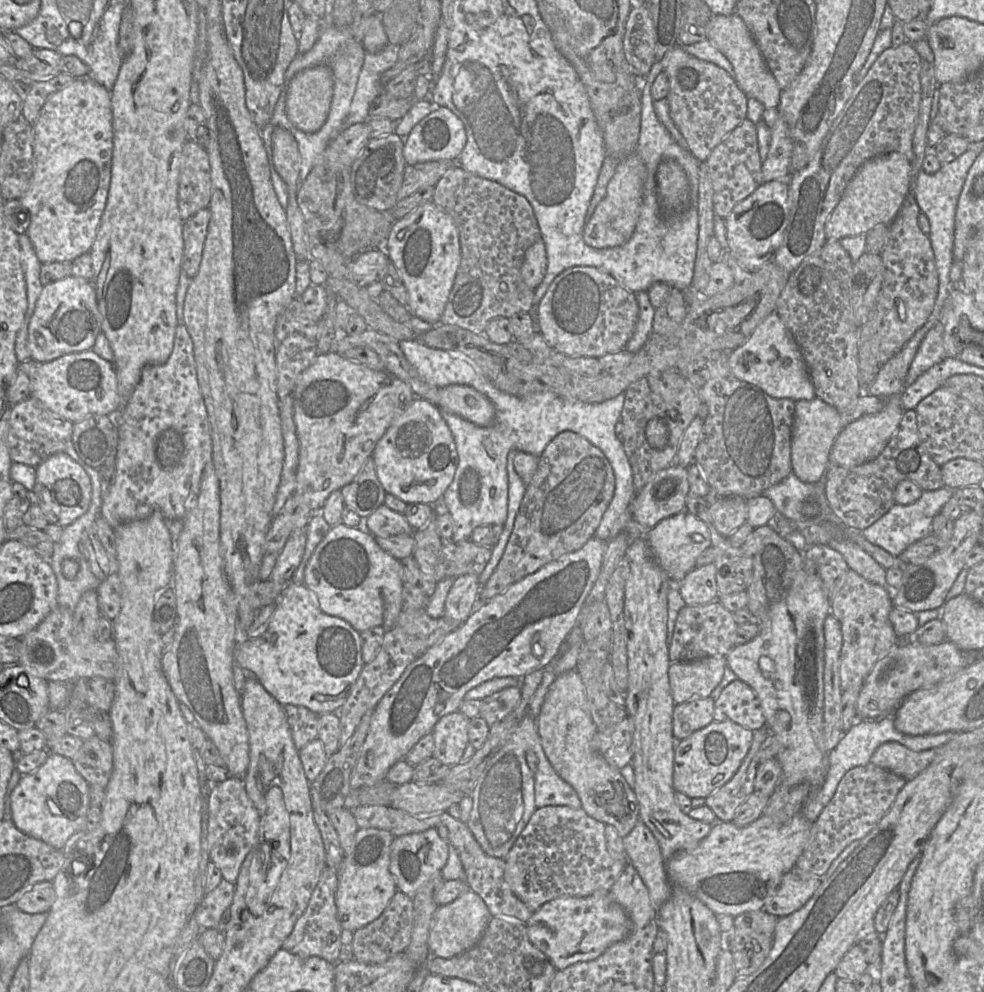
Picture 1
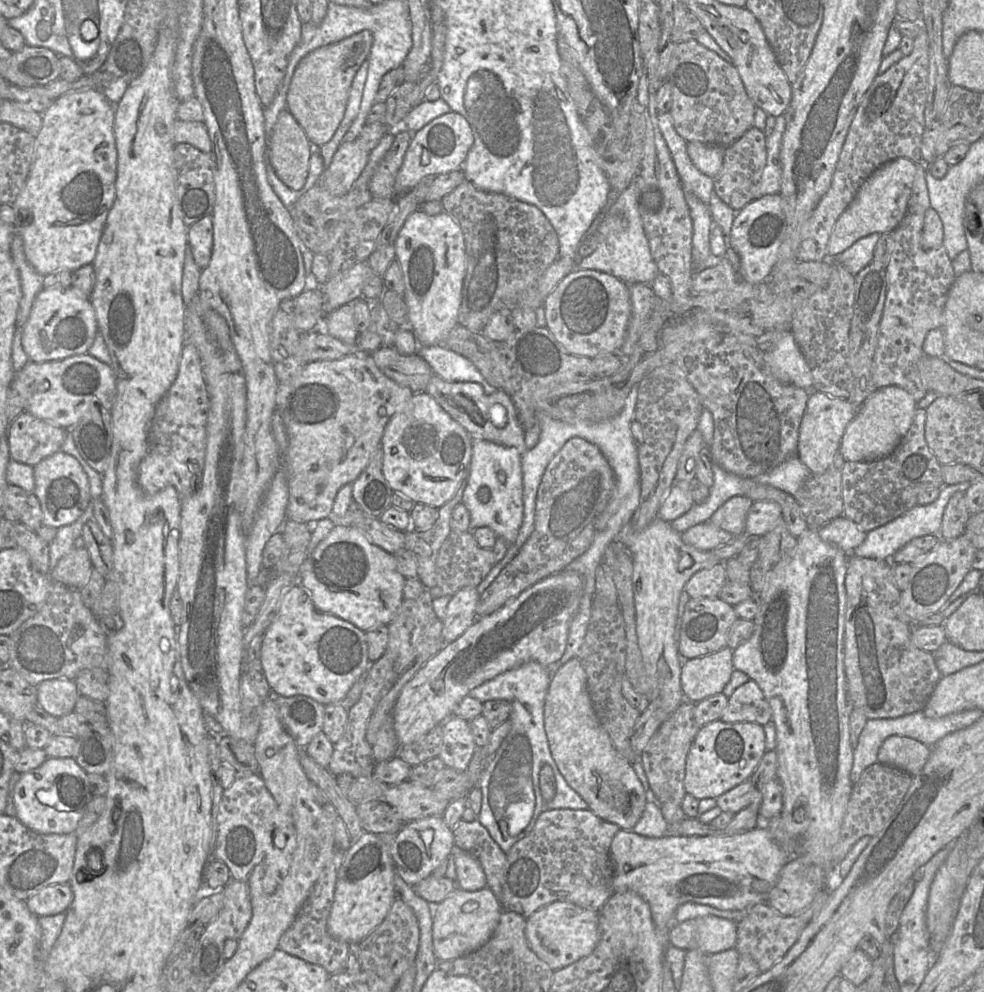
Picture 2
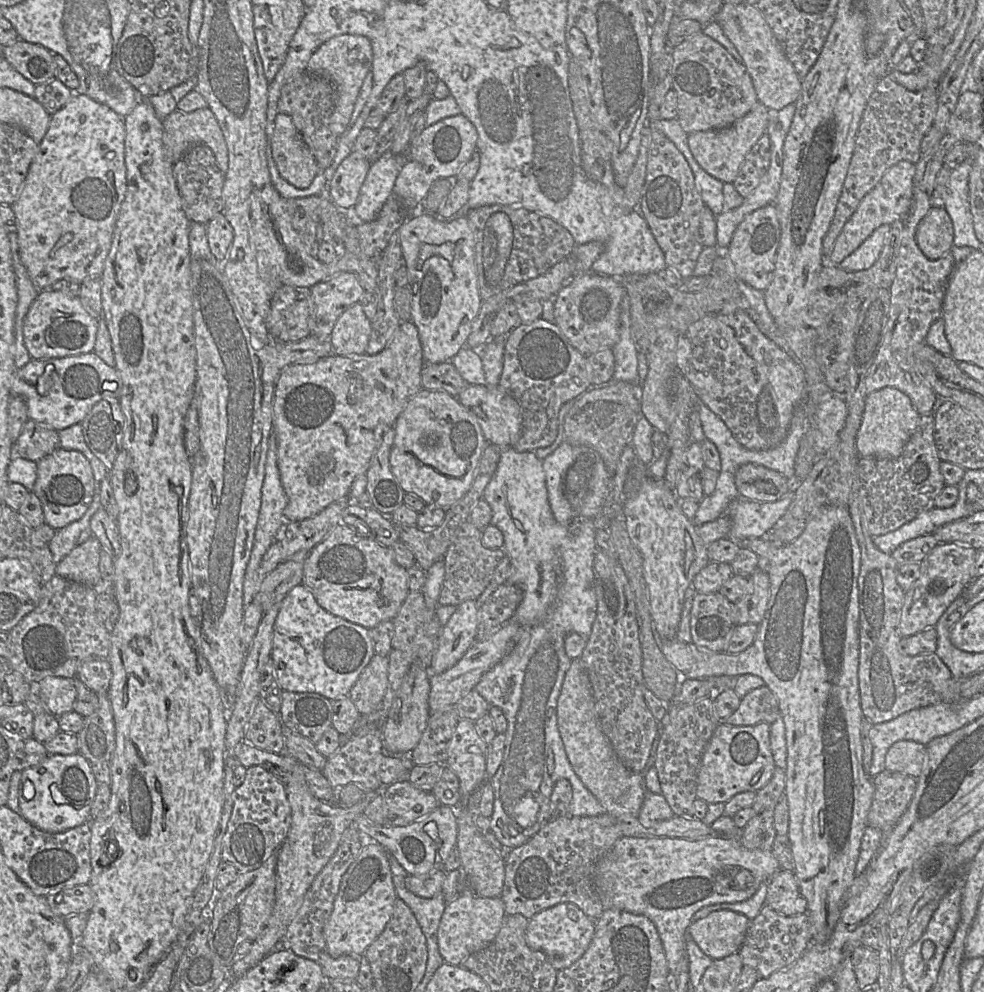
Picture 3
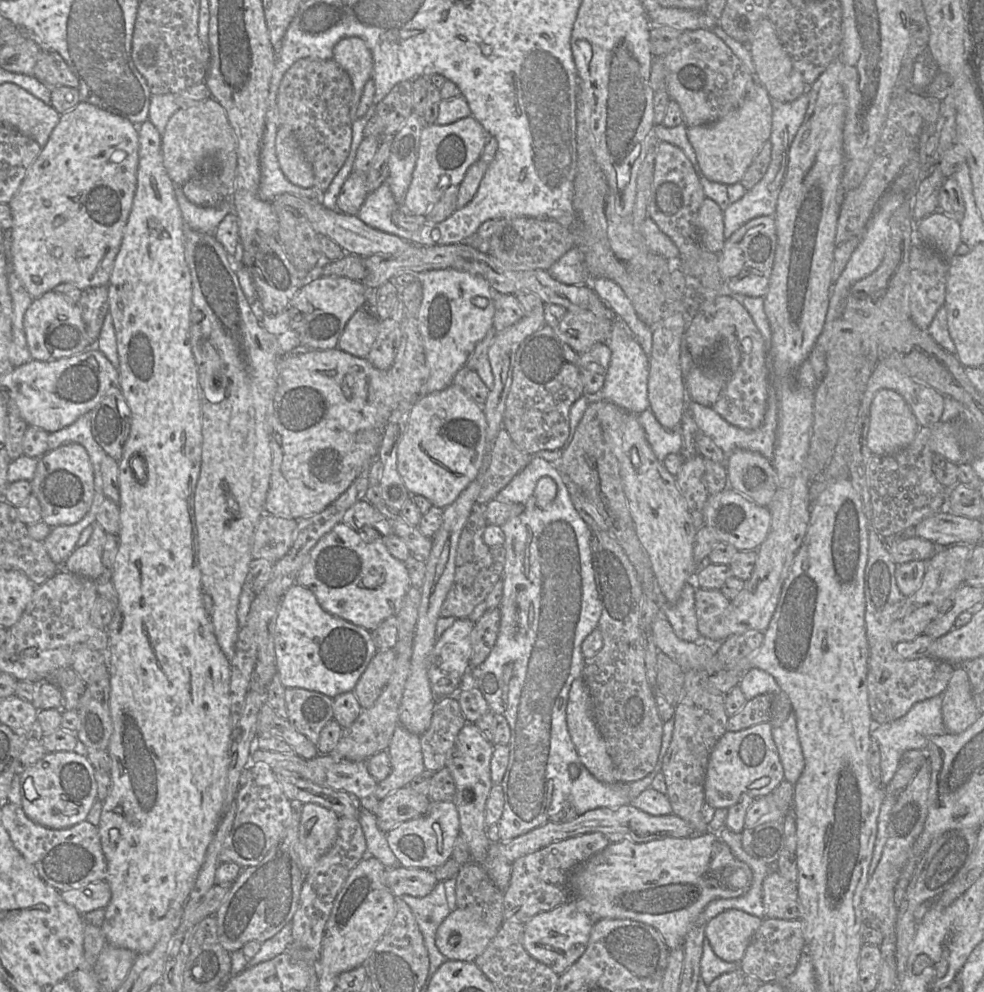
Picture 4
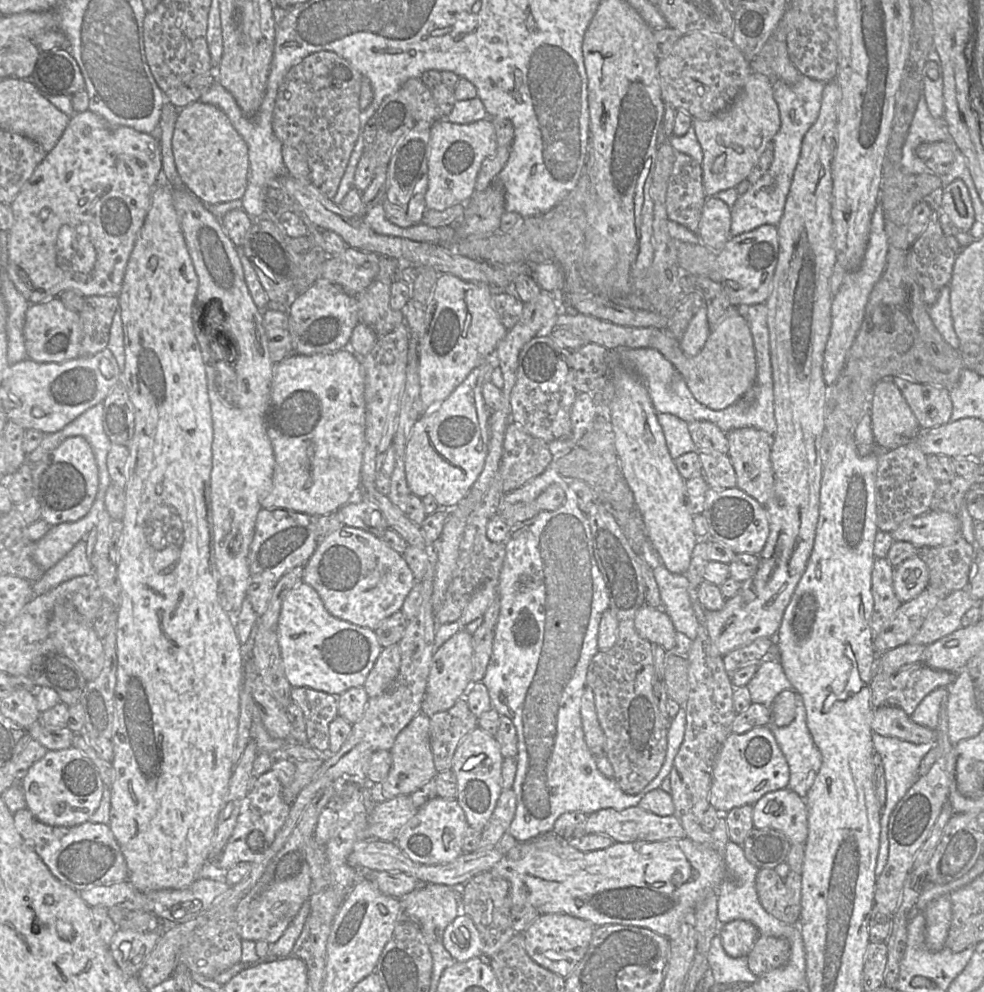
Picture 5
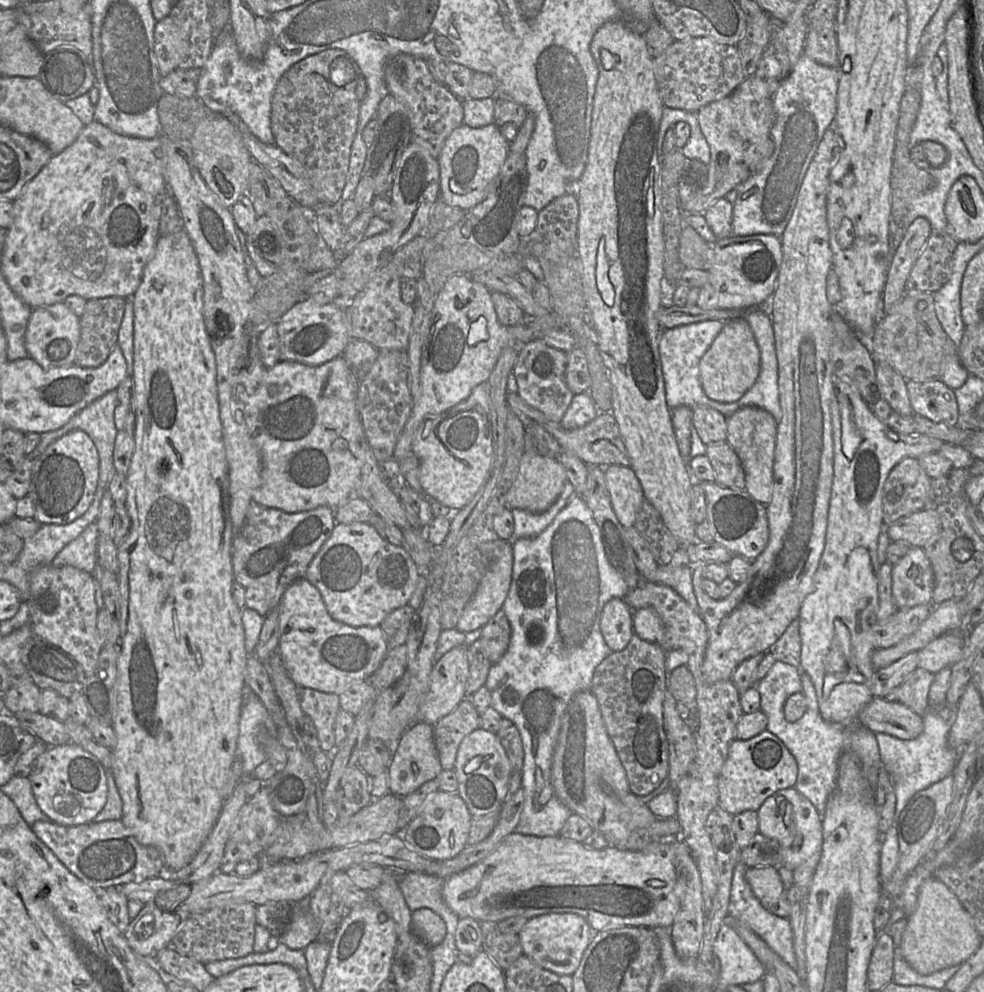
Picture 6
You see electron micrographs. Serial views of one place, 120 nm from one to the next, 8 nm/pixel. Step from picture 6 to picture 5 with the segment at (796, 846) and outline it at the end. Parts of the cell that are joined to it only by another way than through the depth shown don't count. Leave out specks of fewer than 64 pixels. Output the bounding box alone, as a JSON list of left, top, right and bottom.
[752,788,808,844]

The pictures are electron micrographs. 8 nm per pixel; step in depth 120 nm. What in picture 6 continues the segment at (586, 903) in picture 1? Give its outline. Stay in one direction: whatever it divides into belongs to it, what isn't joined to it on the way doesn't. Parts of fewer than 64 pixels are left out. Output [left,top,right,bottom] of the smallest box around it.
[518,913,596,976]

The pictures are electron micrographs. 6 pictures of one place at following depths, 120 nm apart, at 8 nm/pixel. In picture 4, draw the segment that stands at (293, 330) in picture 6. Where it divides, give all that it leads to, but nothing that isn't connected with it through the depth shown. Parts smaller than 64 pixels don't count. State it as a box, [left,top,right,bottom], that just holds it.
[289,276,367,350]

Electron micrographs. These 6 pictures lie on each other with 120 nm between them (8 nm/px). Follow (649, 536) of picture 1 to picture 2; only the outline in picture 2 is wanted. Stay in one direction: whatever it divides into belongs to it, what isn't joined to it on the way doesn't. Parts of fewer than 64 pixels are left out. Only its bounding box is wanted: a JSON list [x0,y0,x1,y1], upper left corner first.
[681,521,736,551]

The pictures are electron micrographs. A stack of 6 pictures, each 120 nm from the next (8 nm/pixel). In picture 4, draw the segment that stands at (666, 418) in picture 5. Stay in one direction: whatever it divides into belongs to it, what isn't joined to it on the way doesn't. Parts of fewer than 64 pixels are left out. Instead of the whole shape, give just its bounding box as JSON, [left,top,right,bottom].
[637,410,682,461]

